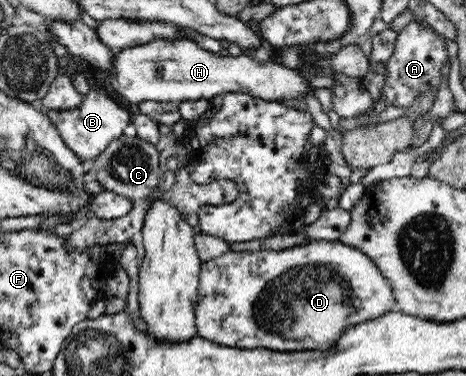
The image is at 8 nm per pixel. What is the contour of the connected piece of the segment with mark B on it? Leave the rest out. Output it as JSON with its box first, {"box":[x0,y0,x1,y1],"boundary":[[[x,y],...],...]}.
{"box":[46,90,130,162],"boundary":[[[88,90],[85,98],[76,109],[47,110],[46,114],[67,147],[72,149],[72,152],[75,152],[76,156],[79,156],[82,161],[94,162],[112,140],[118,140],[122,136],[124,126],[130,124],[128,110],[118,106],[118,102],[114,102],[102,90]]]}

